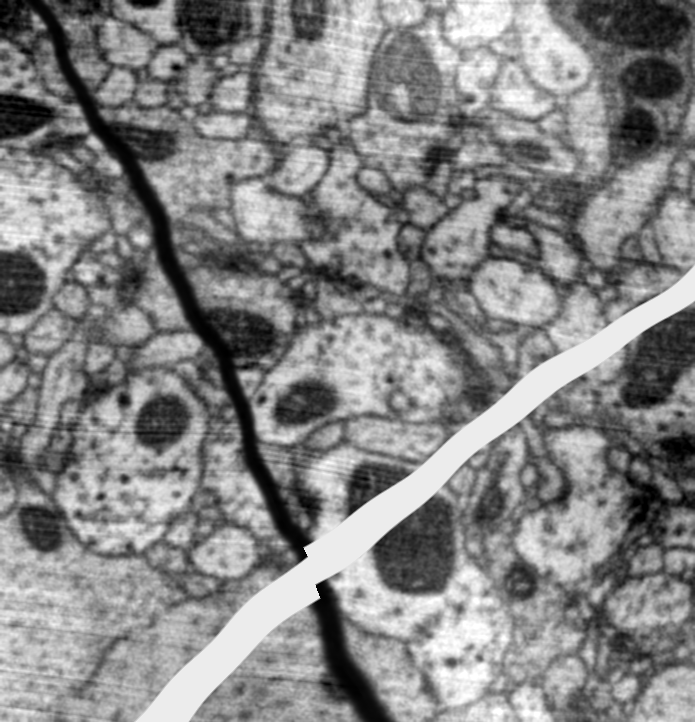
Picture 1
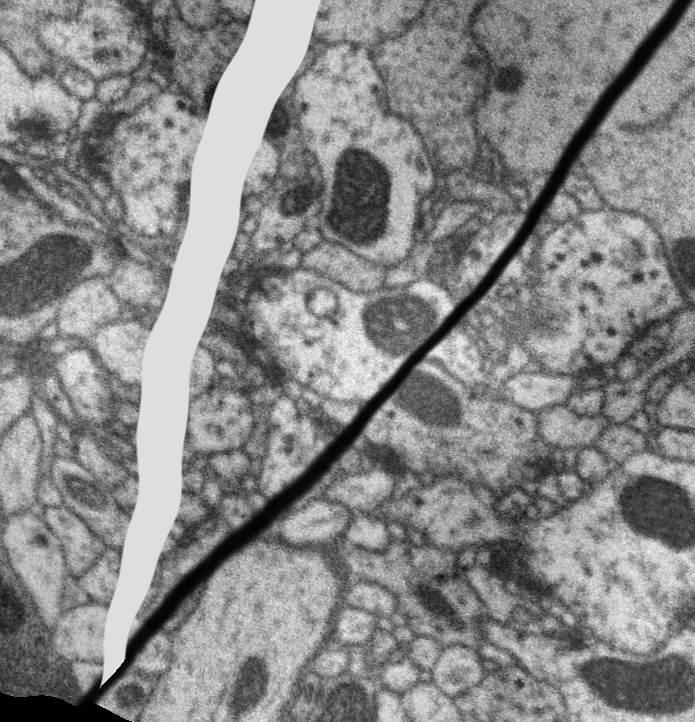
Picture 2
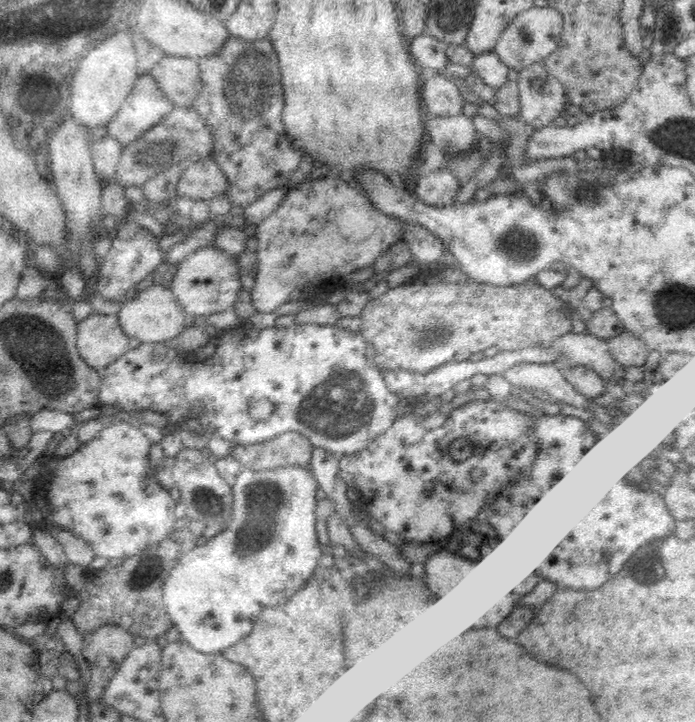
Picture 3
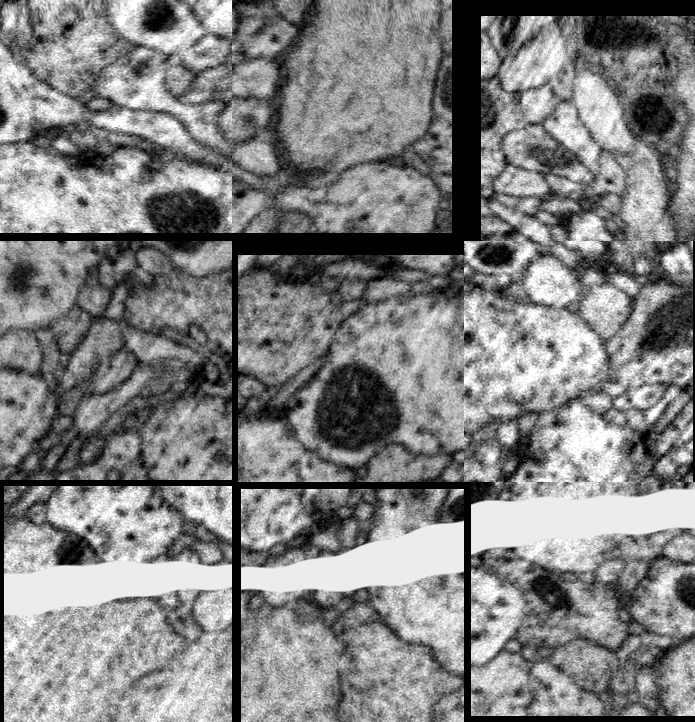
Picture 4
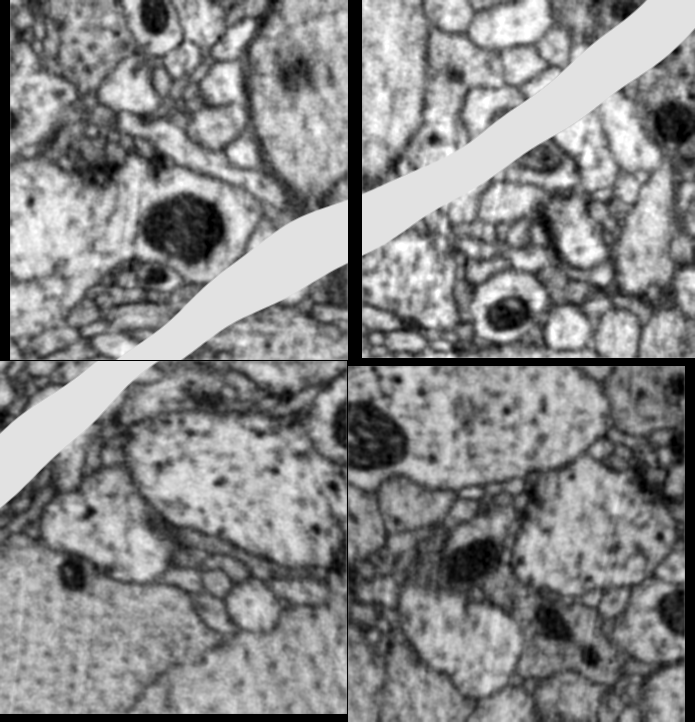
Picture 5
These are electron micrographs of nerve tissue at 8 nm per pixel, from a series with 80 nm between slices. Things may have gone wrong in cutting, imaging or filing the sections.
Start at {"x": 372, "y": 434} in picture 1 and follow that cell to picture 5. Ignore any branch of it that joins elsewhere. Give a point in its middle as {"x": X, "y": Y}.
{"x": 402, "y": 504}

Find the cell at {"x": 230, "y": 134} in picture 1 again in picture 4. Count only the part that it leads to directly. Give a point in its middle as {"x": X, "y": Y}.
{"x": 232, "y": 121}

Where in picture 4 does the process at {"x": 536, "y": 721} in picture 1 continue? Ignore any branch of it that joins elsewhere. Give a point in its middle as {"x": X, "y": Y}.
{"x": 558, "y": 705}

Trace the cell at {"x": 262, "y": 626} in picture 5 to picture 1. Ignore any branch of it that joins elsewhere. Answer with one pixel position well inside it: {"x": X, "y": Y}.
{"x": 229, "y": 553}

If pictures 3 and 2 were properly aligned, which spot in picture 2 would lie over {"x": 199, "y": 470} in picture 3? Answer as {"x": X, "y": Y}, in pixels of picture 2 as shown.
{"x": 283, "y": 225}

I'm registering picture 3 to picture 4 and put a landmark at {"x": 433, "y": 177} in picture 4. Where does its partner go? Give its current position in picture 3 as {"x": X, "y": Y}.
{"x": 267, "y": 208}

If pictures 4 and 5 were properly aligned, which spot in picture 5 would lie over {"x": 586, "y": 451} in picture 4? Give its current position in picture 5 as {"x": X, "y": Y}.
{"x": 591, "y": 501}

